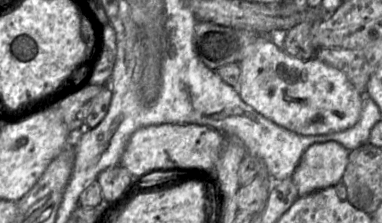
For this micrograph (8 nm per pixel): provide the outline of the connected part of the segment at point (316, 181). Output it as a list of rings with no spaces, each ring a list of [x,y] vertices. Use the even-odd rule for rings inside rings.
[[[334,141],[311,145],[291,176],[299,197],[337,185],[342,180],[349,154],[349,150]]]

